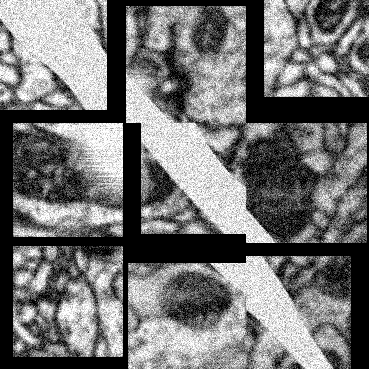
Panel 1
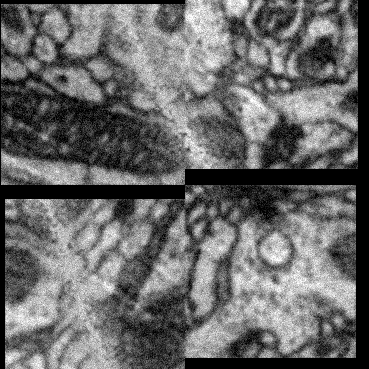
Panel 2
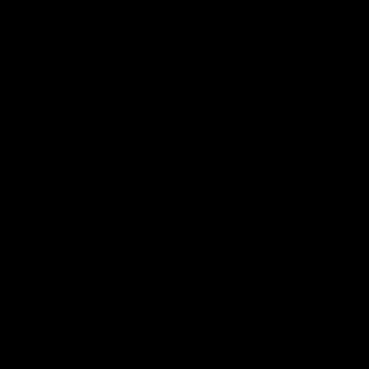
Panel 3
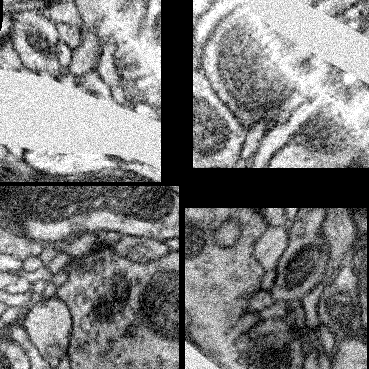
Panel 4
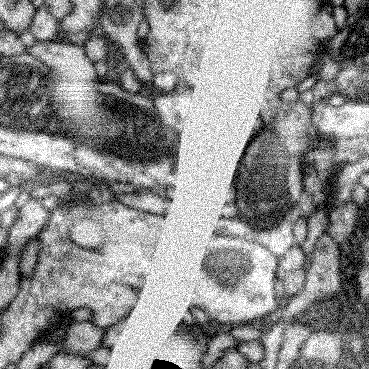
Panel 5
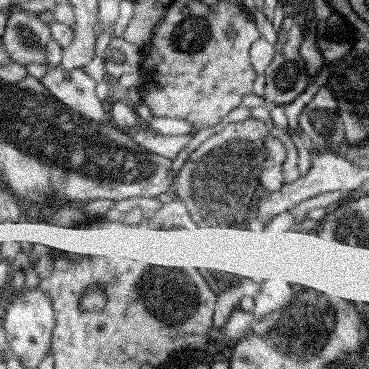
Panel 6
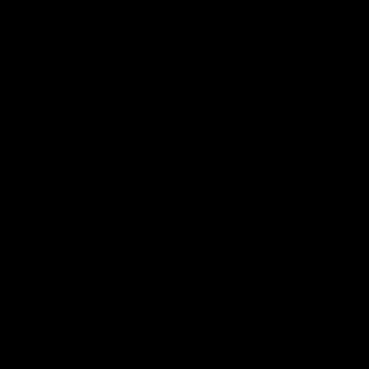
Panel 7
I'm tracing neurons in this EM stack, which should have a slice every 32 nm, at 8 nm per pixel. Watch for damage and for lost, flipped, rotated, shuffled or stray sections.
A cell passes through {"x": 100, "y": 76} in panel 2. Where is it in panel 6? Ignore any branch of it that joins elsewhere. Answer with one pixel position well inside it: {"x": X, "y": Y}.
{"x": 95, "y": 70}

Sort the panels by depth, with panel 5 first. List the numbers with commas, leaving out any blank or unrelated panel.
5, 2, 1, 6, 4

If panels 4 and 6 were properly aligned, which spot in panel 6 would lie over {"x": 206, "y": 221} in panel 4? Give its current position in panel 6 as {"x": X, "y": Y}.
{"x": 212, "y": 16}

